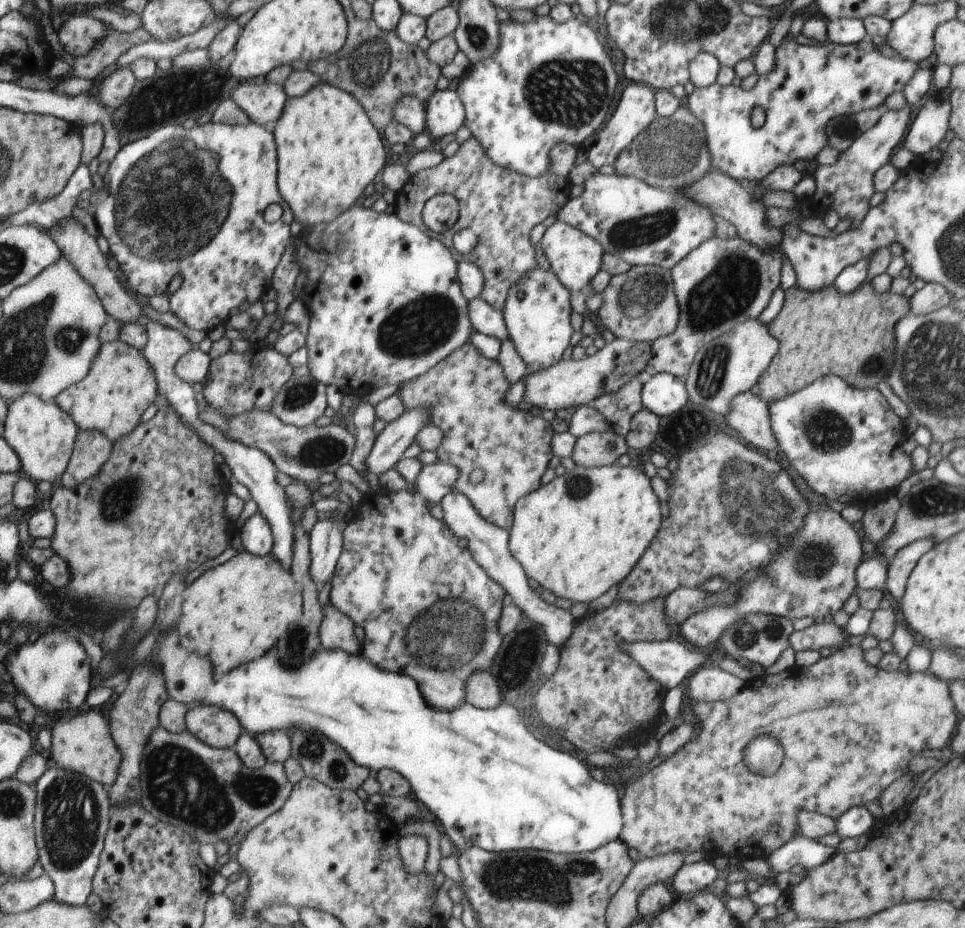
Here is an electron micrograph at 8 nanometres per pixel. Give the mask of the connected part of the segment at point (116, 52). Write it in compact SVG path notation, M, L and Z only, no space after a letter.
M143 27L130 34L114 32L109 28L108 36L106 40L102 40L101 46L92 50L90 54L74 58L73 71L63 76L89 80L104 77L104 70L112 72L116 60L130 48L152 40L152 34Z

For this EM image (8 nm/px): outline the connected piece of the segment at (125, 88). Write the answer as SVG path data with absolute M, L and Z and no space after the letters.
M131 68L114 70L112 74L102 79L99 103L111 111L120 108L132 94L136 77Z

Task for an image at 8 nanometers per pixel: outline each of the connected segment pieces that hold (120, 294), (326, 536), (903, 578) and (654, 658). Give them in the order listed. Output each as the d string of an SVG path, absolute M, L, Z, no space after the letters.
M76 216L72 220L66 218L60 226L54 226L54 228L50 228L47 231L50 232L50 236L53 236L54 240L58 240L58 244L61 245L65 252L64 255L73 262L74 268L97 290L98 296L105 305L106 312L109 313L109 318L114 318L114 320L121 322L122 325L126 325L126 322L134 322L140 316L139 302L136 302L130 294L126 294L122 288L118 288L118 280L120 278L118 272L108 268L108 264L104 262L102 252L98 250L96 238L88 234L86 228L82 226Z
M336 518L319 519L309 532L310 576L321 587L336 570L343 547L343 532Z
M924 538L924 540L916 540L912 542L910 546L902 548L896 552L896 556L892 558L892 564L888 569L888 578L886 578L886 588L888 592L894 596L895 601L900 603L908 577L912 570L914 570L915 564L920 560L921 556L924 556L928 550L934 546L932 538Z
M678 636L652 642L622 642L618 648L624 650L626 654L630 654L630 658L635 660L638 666L643 668L646 674L650 676L650 680L654 680L665 693L679 686L680 682L684 682L684 678L688 678L692 672L695 672L709 660L704 652L690 646L690 644L686 644Z

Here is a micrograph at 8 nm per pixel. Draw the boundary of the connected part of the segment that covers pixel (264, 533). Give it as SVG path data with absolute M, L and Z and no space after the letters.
M260 512L248 518L244 526L239 527L239 533L244 551L253 553L254 556L271 554L273 549L272 530Z

